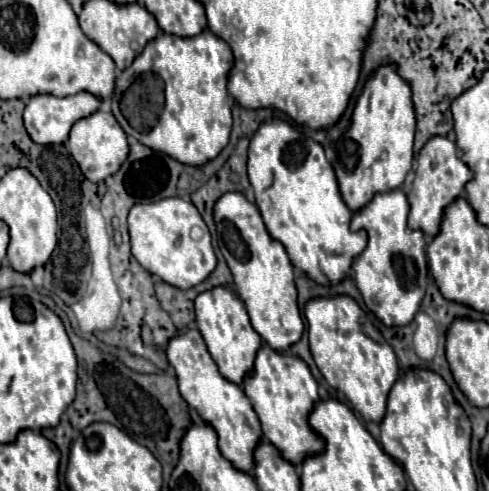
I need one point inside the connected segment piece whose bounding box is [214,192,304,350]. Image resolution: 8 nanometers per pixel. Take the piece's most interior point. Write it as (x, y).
(263, 273)

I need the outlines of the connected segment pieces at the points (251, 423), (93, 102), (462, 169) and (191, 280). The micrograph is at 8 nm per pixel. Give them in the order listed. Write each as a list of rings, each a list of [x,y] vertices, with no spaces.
[[[196,328],[176,332],[168,340],[166,356],[176,370],[180,394],[184,396],[188,406],[192,406],[198,412],[198,416],[218,432],[220,452],[234,466],[240,466],[240,470],[252,470],[252,446],[256,446],[256,442],[262,438],[262,430],[256,412],[252,410],[252,404],[248,402],[242,386],[226,380],[218,372],[218,366],[212,360],[204,344],[204,338]]]
[[[78,92],[74,96],[58,98],[54,94],[38,94],[32,96],[24,110],[24,126],[30,134],[30,138],[38,144],[62,144],[68,138],[68,132],[72,124],[84,116],[94,114],[102,106],[102,100],[90,92]]]
[[[446,136],[430,138],[418,154],[416,176],[412,182],[412,190],[408,192],[408,204],[410,204],[408,226],[412,230],[422,230],[422,232],[434,236],[440,228],[440,218],[442,218],[444,208],[464,192],[464,186],[470,178],[472,178],[472,172],[460,158],[458,146],[452,140],[448,140]]]
[[[164,198],[152,204],[134,204],[128,214],[128,230],[134,258],[150,274],[172,282],[172,286],[196,286],[216,268],[210,232],[190,200]]]

